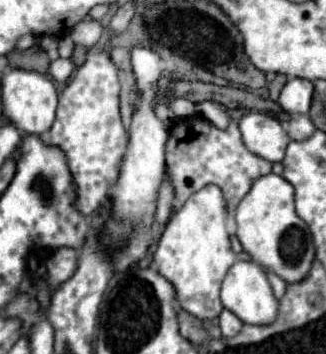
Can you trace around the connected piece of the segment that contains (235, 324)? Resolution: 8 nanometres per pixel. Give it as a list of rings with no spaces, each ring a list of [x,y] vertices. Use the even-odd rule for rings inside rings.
[[[229,310],[221,312],[221,316],[219,316],[219,328],[221,328],[221,332],[223,332],[225,338],[235,336],[241,330],[241,326],[243,326],[243,322],[233,312],[229,312]]]

